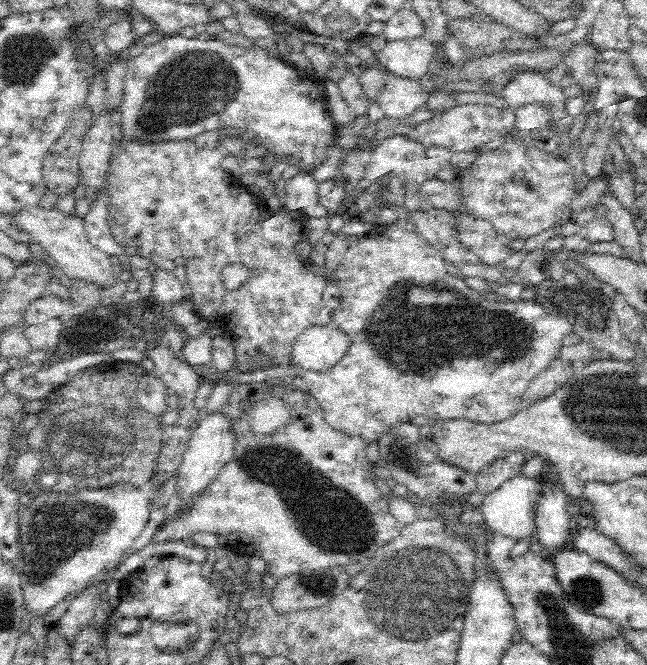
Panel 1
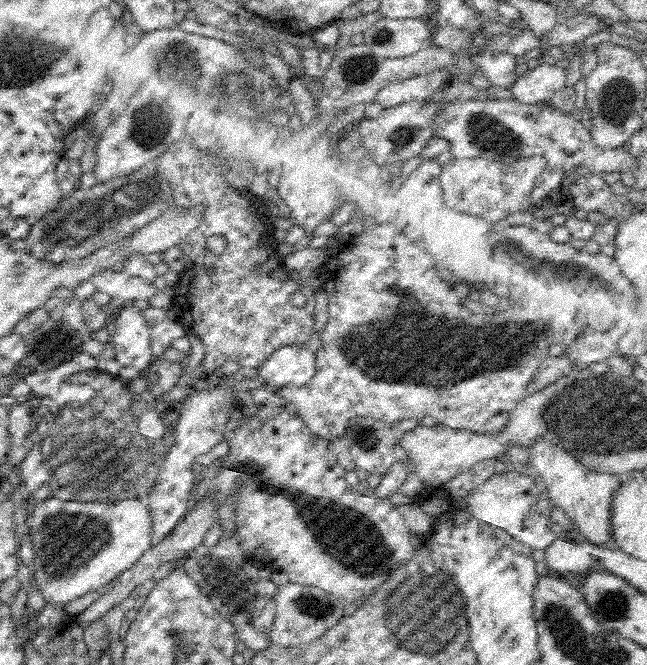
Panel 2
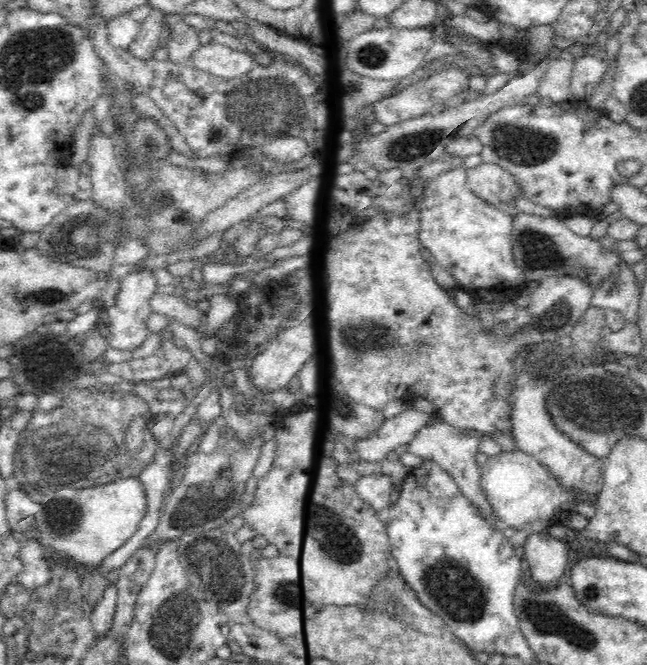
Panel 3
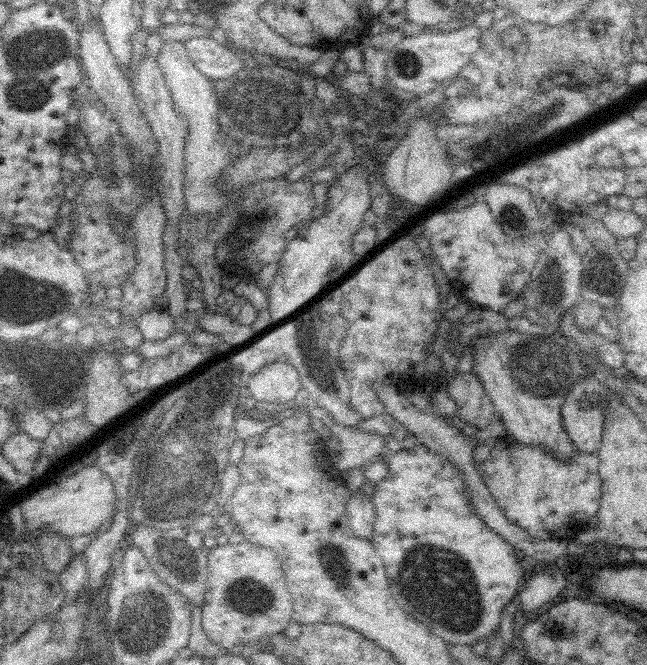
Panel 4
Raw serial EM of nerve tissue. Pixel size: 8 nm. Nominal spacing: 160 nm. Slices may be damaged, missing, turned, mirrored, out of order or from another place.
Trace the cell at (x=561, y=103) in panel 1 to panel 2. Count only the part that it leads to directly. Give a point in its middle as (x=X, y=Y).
(x=502, y=70)

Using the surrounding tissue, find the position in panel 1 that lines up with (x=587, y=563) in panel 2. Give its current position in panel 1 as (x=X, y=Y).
(x=574, y=549)

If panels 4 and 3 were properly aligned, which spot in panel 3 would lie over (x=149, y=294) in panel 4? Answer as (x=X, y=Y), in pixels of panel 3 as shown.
(x=142, y=292)

